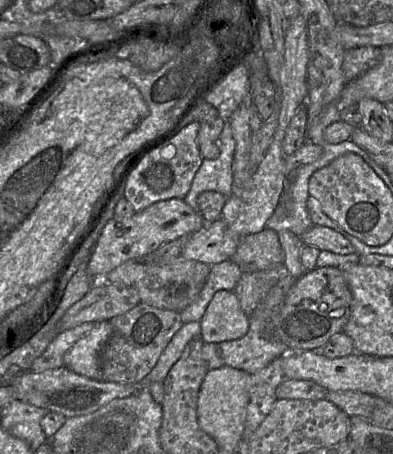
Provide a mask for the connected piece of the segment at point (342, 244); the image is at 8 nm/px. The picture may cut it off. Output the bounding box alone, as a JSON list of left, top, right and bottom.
[300,225,355,254]

